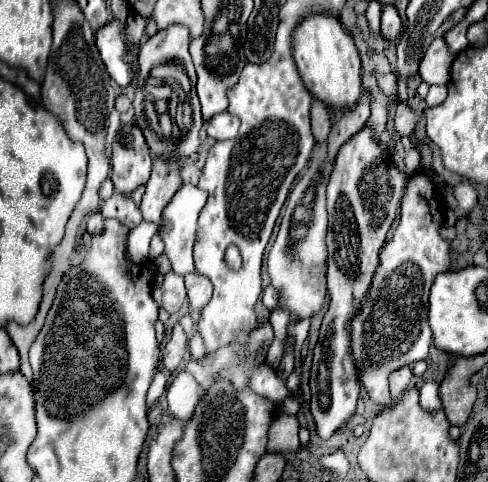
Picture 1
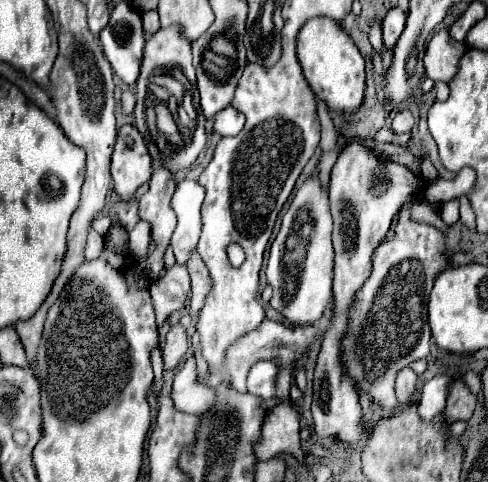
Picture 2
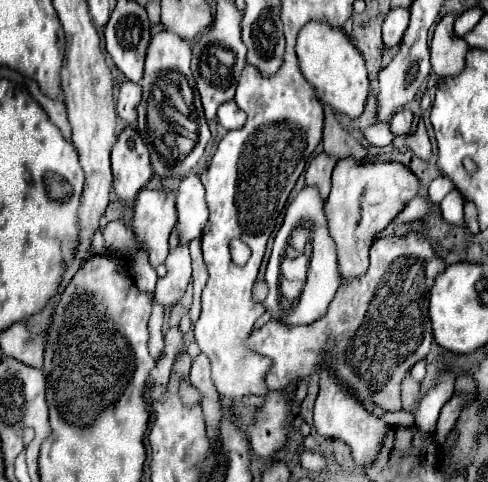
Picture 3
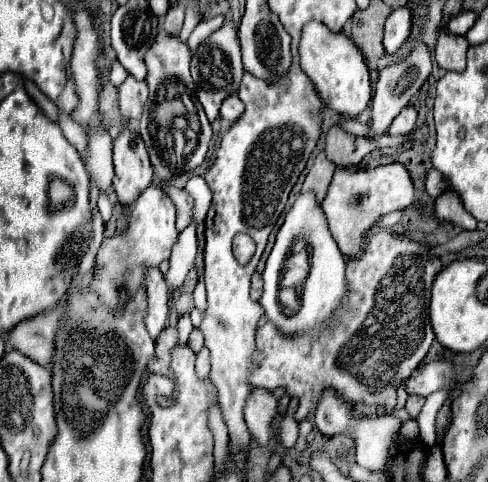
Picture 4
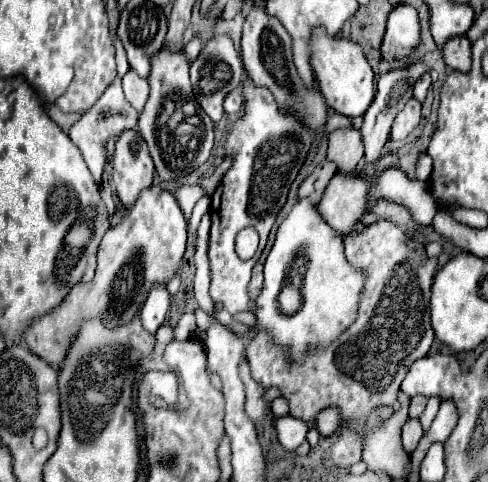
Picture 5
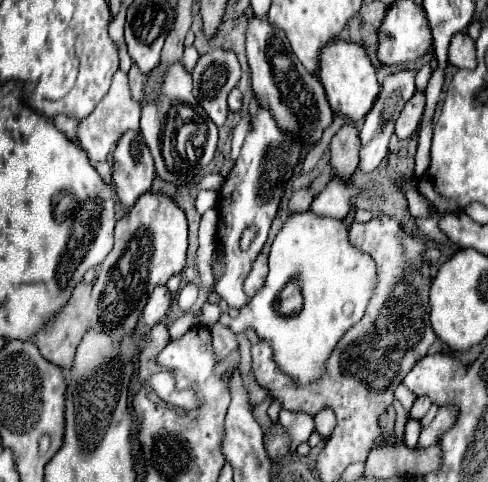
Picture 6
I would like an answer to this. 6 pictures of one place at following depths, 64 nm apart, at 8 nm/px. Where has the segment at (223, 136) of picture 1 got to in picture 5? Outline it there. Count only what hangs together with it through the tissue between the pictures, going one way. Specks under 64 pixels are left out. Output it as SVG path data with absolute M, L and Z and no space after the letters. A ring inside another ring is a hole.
M232 90L226 100L224 100L224 112L226 114L236 114L242 108L242 92L240 90Z

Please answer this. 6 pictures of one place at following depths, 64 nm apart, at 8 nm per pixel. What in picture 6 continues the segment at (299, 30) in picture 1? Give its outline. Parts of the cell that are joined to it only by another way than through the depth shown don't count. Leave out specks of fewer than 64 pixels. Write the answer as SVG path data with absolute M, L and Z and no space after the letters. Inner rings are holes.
M340 38L322 46L320 58L318 58L318 78L324 86L324 92L326 92L326 98L332 106L332 110L354 122L364 118L370 112L370 108L380 92L380 84L376 80L376 68L368 60L364 48L360 48L360 44L344 42Z

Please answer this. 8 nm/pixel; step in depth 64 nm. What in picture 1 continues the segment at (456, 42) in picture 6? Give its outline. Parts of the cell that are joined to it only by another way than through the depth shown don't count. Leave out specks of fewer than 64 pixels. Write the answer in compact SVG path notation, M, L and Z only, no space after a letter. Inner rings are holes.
M436 38L428 50L424 52L424 58L420 62L420 78L426 84L446 84L450 78L450 64L452 64L452 54L448 52L446 44L442 38Z

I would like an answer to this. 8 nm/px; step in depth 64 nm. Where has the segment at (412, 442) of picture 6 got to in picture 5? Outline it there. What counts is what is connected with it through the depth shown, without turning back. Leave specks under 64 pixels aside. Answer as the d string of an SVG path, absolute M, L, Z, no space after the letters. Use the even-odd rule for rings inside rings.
M406 420L406 424L402 426L402 444L404 444L404 450L406 452L414 452L422 436L424 436L424 432L422 432L420 422L418 420Z

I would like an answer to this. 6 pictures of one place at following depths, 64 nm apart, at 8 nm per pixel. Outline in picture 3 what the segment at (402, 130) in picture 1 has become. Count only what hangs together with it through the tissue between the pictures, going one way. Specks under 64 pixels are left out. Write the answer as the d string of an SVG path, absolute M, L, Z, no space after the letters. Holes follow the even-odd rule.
M400 110L392 120L390 120L390 128L396 136L400 134L408 134L410 126L412 126L412 120L414 120L414 114L410 110Z

